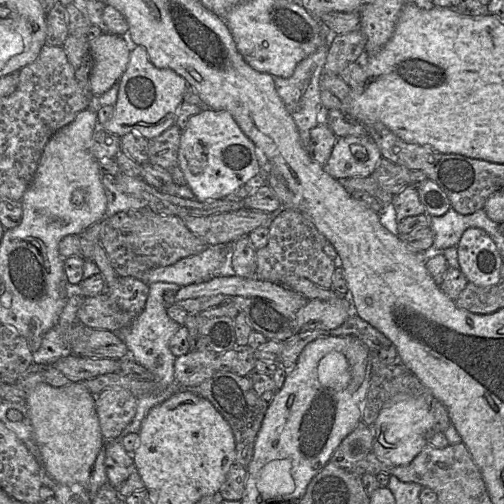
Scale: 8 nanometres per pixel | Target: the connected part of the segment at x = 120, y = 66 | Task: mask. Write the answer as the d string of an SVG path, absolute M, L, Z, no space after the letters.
M102 33L98 38L89 42L92 55L92 68L89 75L89 86L93 96L100 96L108 91L115 82L119 81L129 63L131 49L128 41L130 35L114 35Z

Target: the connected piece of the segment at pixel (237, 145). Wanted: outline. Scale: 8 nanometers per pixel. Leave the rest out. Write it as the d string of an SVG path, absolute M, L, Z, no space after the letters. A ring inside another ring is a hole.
M204 107L201 112L190 117L182 130L178 165L196 199L222 199L236 192L260 172L255 148L229 111Z

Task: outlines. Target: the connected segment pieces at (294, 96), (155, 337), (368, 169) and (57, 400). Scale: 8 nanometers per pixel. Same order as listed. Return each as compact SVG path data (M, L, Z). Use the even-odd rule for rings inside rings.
M322 23L321 27L324 43L309 56L301 60L297 64L294 73L290 77L283 78L279 76L273 76L276 91L285 104L286 109L292 116L298 129L301 143L306 148L306 151L310 142L311 129L314 128L318 123L325 123L326 121L327 109L321 103L319 85L329 48L336 35Z
M154 282L149 285L149 295L143 311L135 320L126 328L112 331L118 334L127 345L129 353L137 363L148 369L154 375L156 390L137 400L137 410L132 421L121 432L120 436L113 440L122 440L129 433L139 433L141 424L154 406L167 400L174 392L177 391L174 377L174 362L177 358L169 348L171 338L181 327L180 324L172 320L167 314L167 306L164 301L164 294L168 290L178 291L180 286L175 283Z
M370 136L340 137L324 168L332 177L344 180L370 176L382 155Z
M41 382L27 391L26 404L32 424L33 440L39 449L46 471L53 479L62 484L80 484L87 489L93 465L106 442L100 429L95 397L85 388L83 383L70 383L63 387L53 387Z

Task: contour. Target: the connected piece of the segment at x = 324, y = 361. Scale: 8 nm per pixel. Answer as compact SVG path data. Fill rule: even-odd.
M340 352L323 356L317 367L317 375L320 384L336 390L346 389L351 380L350 366Z

